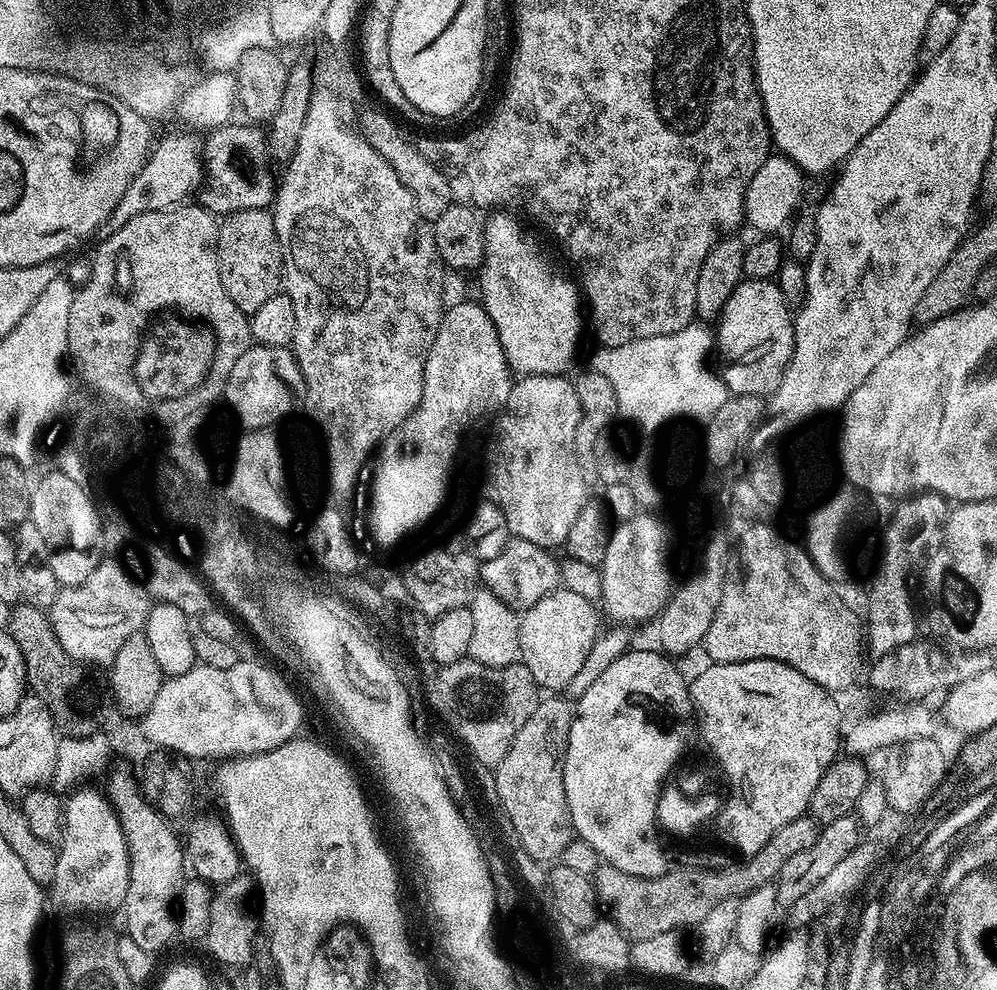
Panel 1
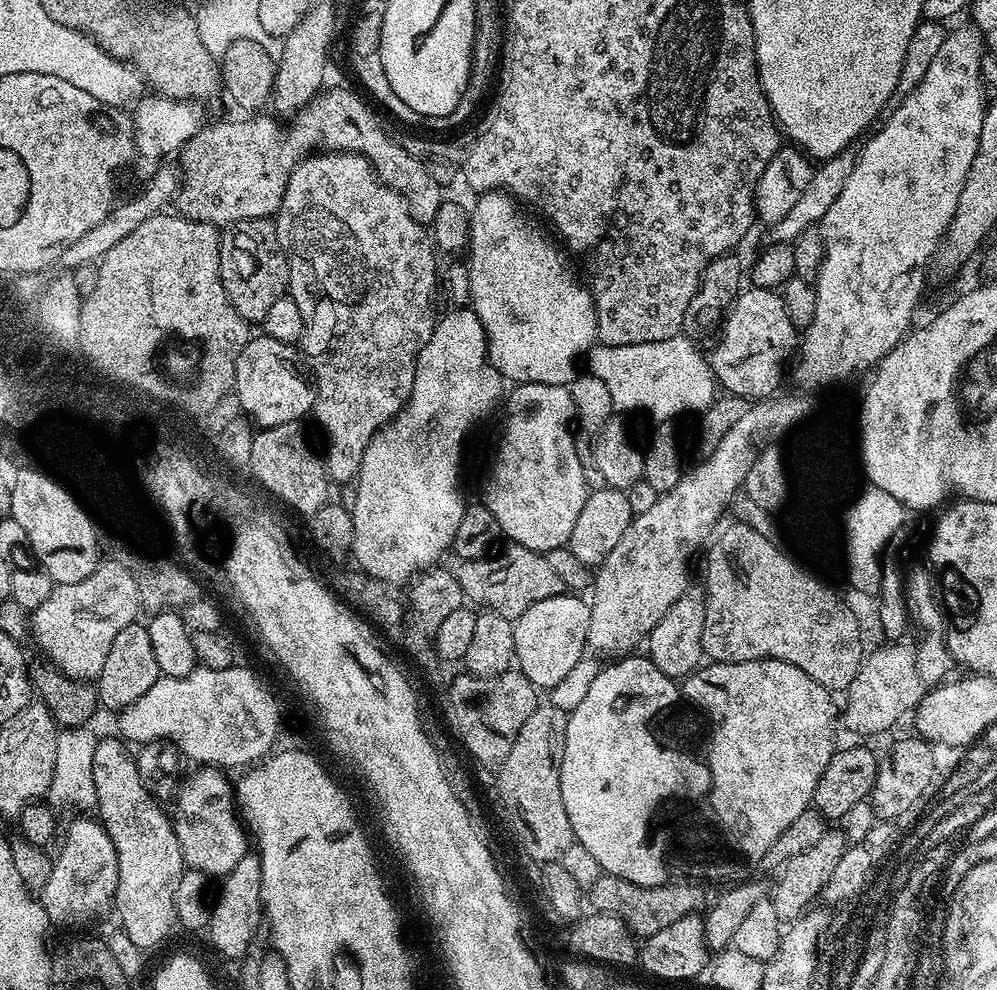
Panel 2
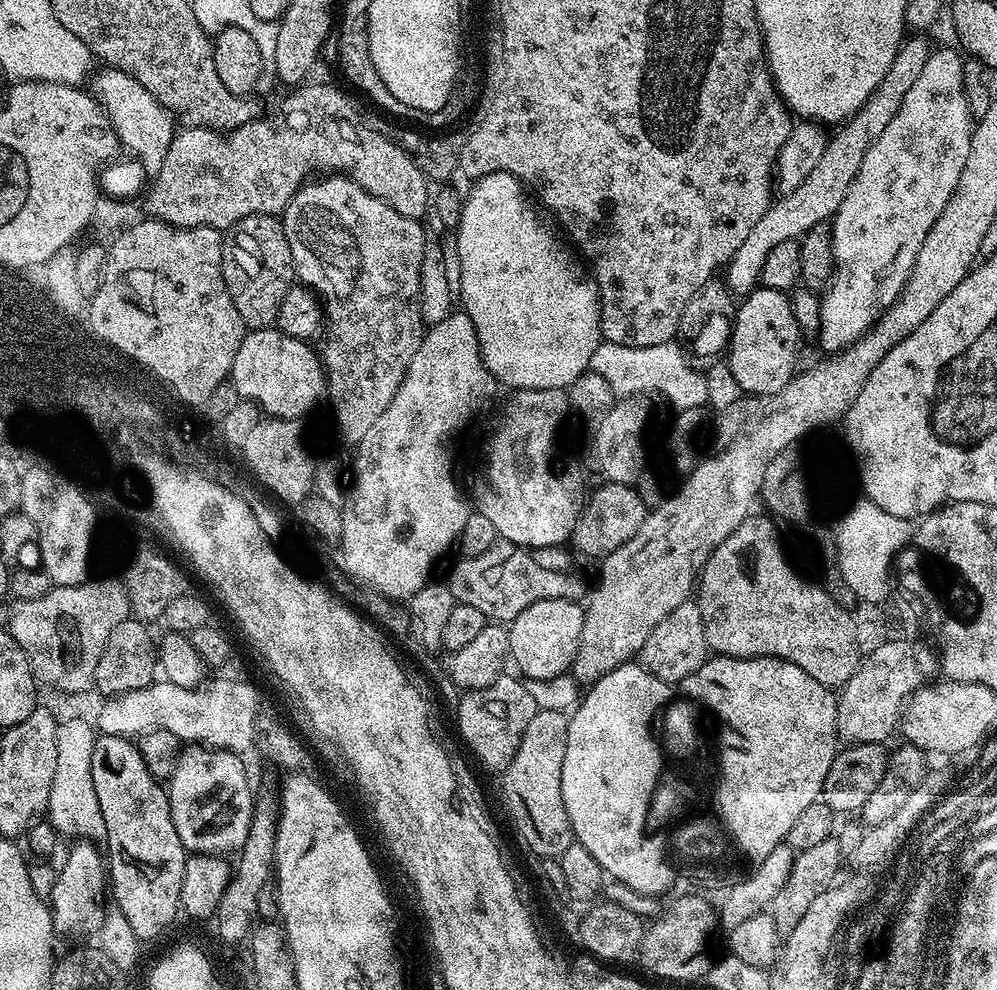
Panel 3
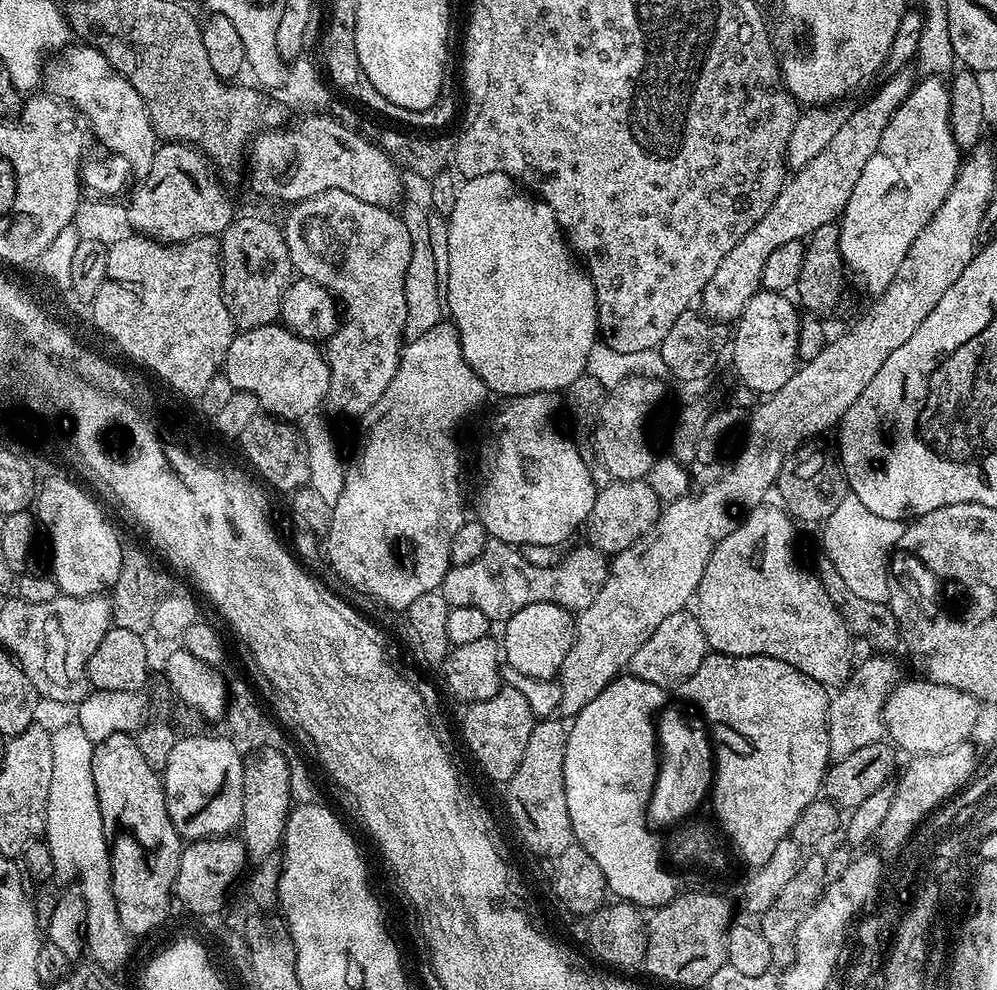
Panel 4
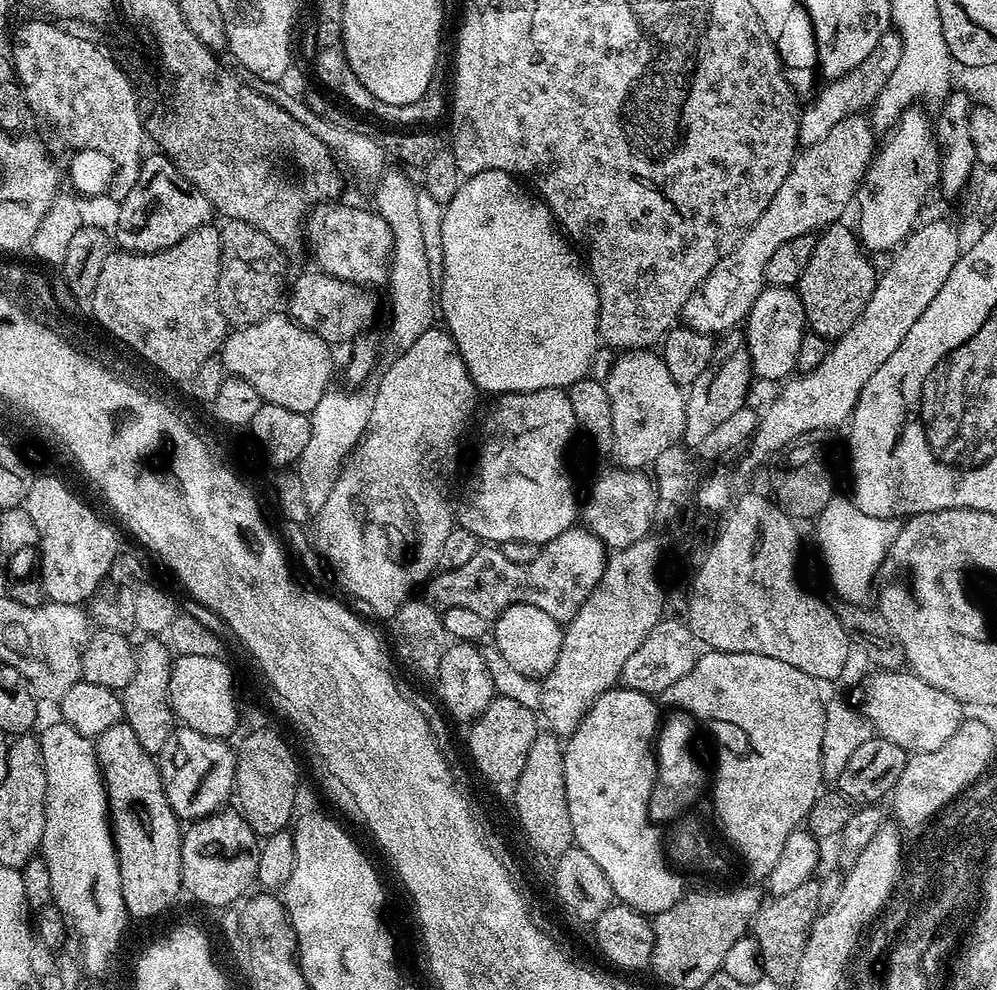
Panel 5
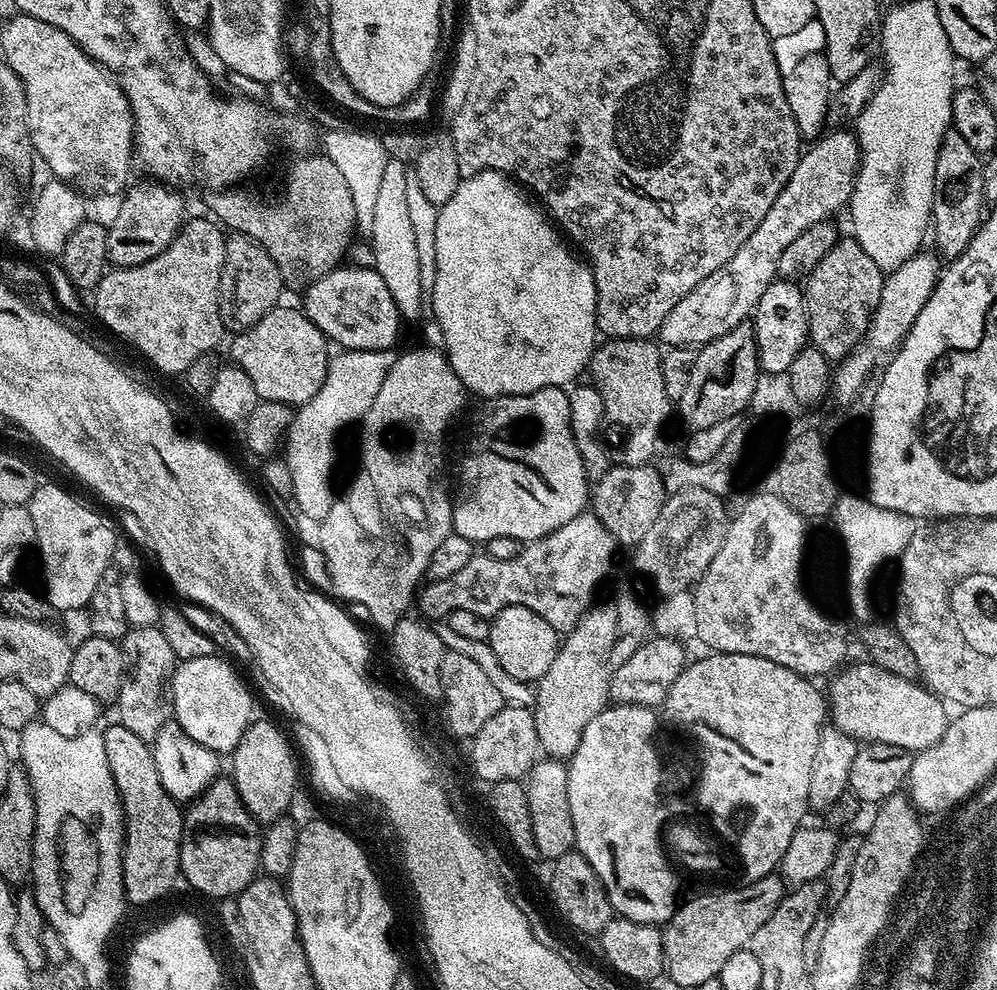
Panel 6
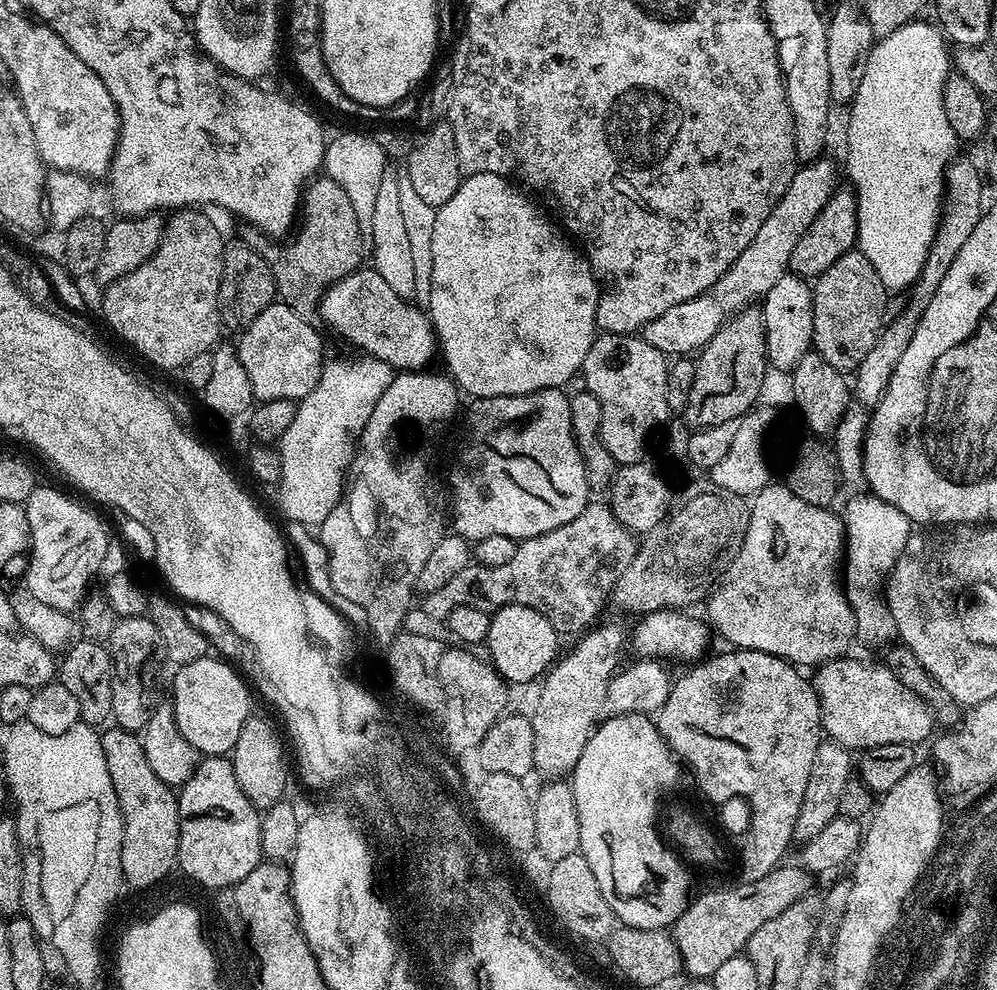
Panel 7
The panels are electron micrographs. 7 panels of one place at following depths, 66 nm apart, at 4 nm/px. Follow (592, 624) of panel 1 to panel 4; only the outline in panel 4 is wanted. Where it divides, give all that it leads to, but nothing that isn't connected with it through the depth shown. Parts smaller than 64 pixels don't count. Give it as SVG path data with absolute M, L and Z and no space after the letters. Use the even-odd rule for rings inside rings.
M534 602L530 606L522 606L522 610L503 621L502 628L502 656L507 667L522 674L530 674L530 678L551 680L559 677L560 667L562 662L566 662L566 654L570 654L570 646L576 633L573 613L550 602Z

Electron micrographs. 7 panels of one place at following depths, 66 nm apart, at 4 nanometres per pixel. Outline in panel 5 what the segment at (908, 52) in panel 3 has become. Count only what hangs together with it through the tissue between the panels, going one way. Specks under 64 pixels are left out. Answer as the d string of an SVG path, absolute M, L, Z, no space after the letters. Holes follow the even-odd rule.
M867 115L842 118L842 122L838 122L822 142L814 142L814 146L804 148L797 155L790 174L786 174L786 182L778 186L778 194L774 194L762 218L754 222L736 249L726 254L694 294L686 298L682 320L691 331L727 334L747 321L749 310L766 287L766 262L770 262L774 250L778 250L782 242L815 233L839 221L851 204L853 207L878 146L875 134Z

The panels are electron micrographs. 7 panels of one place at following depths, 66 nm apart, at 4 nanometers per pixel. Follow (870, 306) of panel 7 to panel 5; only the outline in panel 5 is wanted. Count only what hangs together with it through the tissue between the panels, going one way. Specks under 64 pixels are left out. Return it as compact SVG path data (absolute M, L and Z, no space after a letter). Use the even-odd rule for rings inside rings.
M843 221L827 225L819 233L814 252L796 285L805 323L811 331L824 339L837 340L854 326L866 308L878 279L878 270L868 259L859 237Z

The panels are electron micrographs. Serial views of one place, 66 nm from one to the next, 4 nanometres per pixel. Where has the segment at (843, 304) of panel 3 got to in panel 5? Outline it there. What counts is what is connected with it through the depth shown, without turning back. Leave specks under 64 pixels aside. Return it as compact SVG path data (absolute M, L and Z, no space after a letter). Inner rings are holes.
M911 107L900 115L895 126L887 133L888 141L879 145L878 151L873 155L871 164L868 165L868 173L864 176L864 182L858 189L858 208L860 204L860 228L858 227L859 242L869 253L888 252L900 247L909 236L912 235L921 219L920 207L928 196L931 188L937 187L940 178L941 149L938 147L938 139L934 131L931 119L927 120L917 107Z

